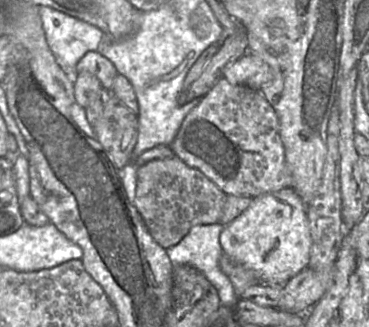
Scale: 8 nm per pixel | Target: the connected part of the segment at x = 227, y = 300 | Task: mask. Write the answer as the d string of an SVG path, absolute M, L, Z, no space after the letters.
M221 223L193 226L180 242L167 248L166 252L174 267L186 264L198 269L217 290L221 305L234 307L239 298L235 294L231 281L219 266L219 260L223 254L220 244L220 235L223 229L224 225Z

